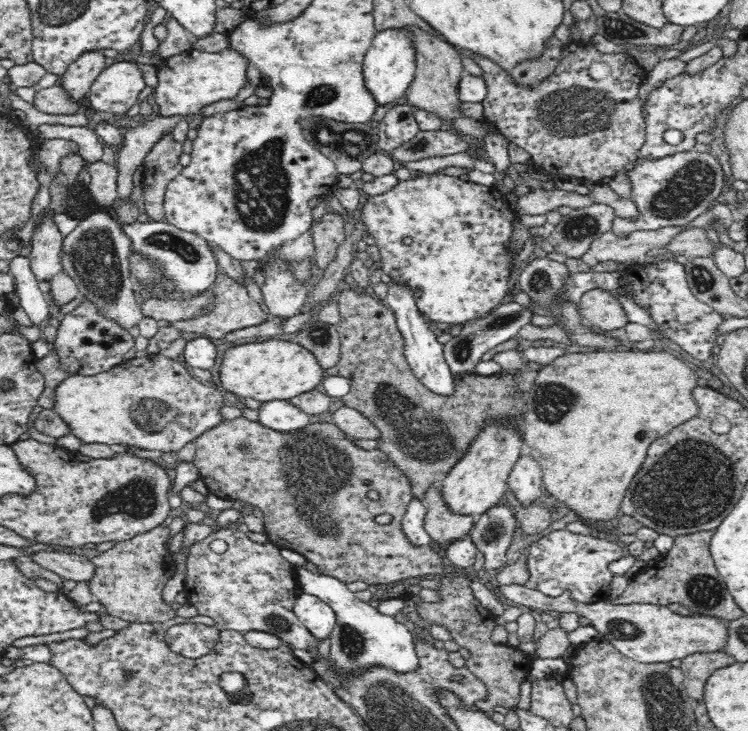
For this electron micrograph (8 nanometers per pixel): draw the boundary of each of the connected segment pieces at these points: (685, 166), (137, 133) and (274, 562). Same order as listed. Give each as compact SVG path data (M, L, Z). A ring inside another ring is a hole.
M693 150L678 151L662 158L638 158L623 171L631 184L630 200L638 210L638 217L632 220L612 220L612 233L618 237L629 237L630 233L636 231L647 231L659 229L660 227L672 227L688 224L700 214L706 213L712 206L712 200L721 198L722 186L724 186L724 173L714 156L707 152L696 152Z
M186 115L175 116L153 116L152 118L133 124L120 124L122 129L123 145L118 147L118 160L116 162L116 172L118 173L117 182L118 193L117 201L126 203L129 200L130 193L133 189L132 176L138 166L143 164L145 156L156 146L166 134L173 132L174 127Z
M237 528L215 529L204 540L190 547L186 562L186 599L199 610L200 615L214 619L220 631L236 630L242 634L250 630L268 632L292 649L307 650L314 662L331 661L329 655L320 655L320 640L294 615L295 601L302 593L293 578L295 568L282 558L280 551L270 542L253 542ZM212 540L224 540L228 550L216 554L210 548Z

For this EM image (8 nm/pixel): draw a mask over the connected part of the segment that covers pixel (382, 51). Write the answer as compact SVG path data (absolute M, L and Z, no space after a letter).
M400 26L400 28L377 30L370 48L363 58L363 74L366 89L376 99L378 106L400 103L404 100L405 94L415 78L415 54L415 38L413 38L413 32L409 32L409 27Z

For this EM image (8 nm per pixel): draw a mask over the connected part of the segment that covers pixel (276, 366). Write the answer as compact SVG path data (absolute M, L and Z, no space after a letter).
M270 338L228 348L220 364L220 382L228 392L242 398L254 398L258 402L289 401L299 394L320 388L324 371L316 356L300 344Z

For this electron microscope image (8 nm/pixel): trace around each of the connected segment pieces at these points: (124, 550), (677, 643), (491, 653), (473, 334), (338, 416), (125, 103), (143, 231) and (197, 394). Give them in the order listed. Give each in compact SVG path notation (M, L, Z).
M154 527L130 540L120 541L104 554L91 556L96 573L90 580L90 591L112 617L131 624L164 624L176 618L177 606L162 598L162 590L175 572L173 556L166 544L168 536L168 527Z
M500 585L499 590L505 599L530 609L576 613L590 620L590 625L598 630L601 638L612 643L624 656L636 662L669 663L672 660L682 660L691 654L722 651L725 650L728 640L728 628L722 619L708 615L682 616L660 604L613 605L607 601L584 604L572 601L568 593L549 598L523 585Z
M444 574L437 579L442 585L439 594L443 600L438 604L424 603L419 600L417 612L420 617L434 625L444 625L450 631L454 642L471 652L470 658L465 660L465 666L484 682L490 694L488 700L478 700L474 708L488 714L492 714L496 706L503 706L509 710L516 708L521 698L521 686L528 677L532 661L518 651L517 647L492 642L491 633L495 628L495 621L498 620L473 596L469 586L471 578Z
M516 301L501 303L492 312L482 318L474 319L462 326L459 336L452 337L443 346L444 359L452 376L478 371L482 363L482 355L497 347L502 342L514 338L524 324L530 322L534 314Z
M344 405L328 418L351 438L376 441L381 439L381 432L376 428L376 425L355 408Z
M128 60L118 61L109 67L105 67L92 84L87 98L90 99L89 103L94 109L106 112L109 117L117 119L126 115L132 106L140 103L145 93L146 79L144 79L144 71L142 71L140 65Z
M163 221L146 222L145 224L126 224L123 226L125 236L131 238L131 253L140 255L142 259L146 259L152 269L156 273L160 273L160 278L149 282L149 280L133 280L134 292L138 292L144 299L176 299L176 301L183 301L184 299L191 299L198 296L200 293L211 288L211 284L215 281L216 272L220 269L216 262L216 257L210 247L209 242L204 241L200 235L194 232L188 232L176 228L176 226Z
M157 352L152 356L126 360L106 372L94 375L69 375L54 390L52 410L58 413L82 443L123 444L146 450L176 452L202 432L222 422L220 408L224 406L222 392L210 384L194 379L176 359L165 358Z

